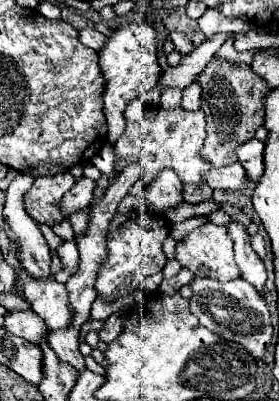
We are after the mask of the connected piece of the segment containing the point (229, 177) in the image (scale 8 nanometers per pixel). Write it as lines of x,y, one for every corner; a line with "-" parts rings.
238,162
224,166
224,168
212,168
204,174
204,184
218,190
236,190
242,188
248,180
244,180
244,168
240,168

